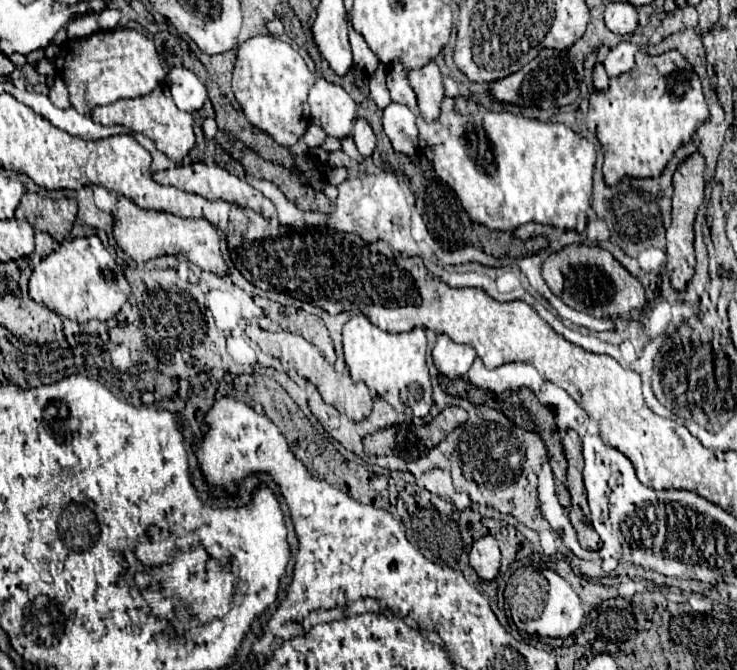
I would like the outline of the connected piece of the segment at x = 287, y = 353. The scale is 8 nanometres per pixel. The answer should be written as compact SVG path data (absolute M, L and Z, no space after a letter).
M249 324L247 326L247 334L251 340L255 340L255 343L259 345L261 350L272 357L278 358L282 365L285 367L286 374L294 374L296 372L299 376L303 376L305 380L309 380L313 386L317 386L321 398L325 400L325 404L331 404L335 406L339 412L343 412L349 420L353 422L359 422L363 418L367 418L373 410L373 398L369 394L369 388L359 382L355 384L349 376L341 376L335 372L335 368L321 356L321 352L309 344L305 338L300 335L292 334L288 331L269 332L255 326L255 324Z

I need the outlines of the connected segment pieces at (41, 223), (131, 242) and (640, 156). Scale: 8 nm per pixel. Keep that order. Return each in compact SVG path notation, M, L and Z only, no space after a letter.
M25 192L14 215L17 220L27 220L33 230L51 234L57 242L63 242L69 236L75 216L77 202L73 198L51 200L33 192Z
M119 196L117 216L115 216L115 240L117 246L137 262L139 268L143 268L143 264L151 258L175 254L175 256L185 256L189 262L217 276L229 274L221 254L223 234L219 234L219 230L205 218L181 218L171 212L143 210L137 204L133 204L129 198Z
M665 52L661 56L637 54L635 68L629 74L613 78L607 92L595 92L589 98L589 112L587 112L587 128L599 138L605 154L603 176L609 186L617 184L625 176L631 178L659 178L665 170L667 162L673 158L675 150L687 144L693 132L709 120L709 110L705 104L705 96L701 90L701 80L691 68L689 76L689 62L677 52Z

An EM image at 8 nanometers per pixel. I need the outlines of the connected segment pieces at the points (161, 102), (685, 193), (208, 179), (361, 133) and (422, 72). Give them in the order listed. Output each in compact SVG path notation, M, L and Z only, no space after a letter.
M159 84L149 96L143 96L137 100L119 100L119 102L113 102L107 106L97 106L91 116L97 124L103 124L103 126L121 124L121 126L131 128L133 132L145 134L147 138L151 138L155 142L159 152L163 152L167 158L171 158L177 164L189 154L189 150L195 144L193 116L189 112L181 112L175 106L167 84Z
M701 154L689 156L683 164L679 164L675 176L673 176L673 222L667 228L667 276L671 280L671 286L677 292L683 292L687 282L691 280L695 272L695 250L693 250L693 222L699 206L703 204L703 190L705 190L705 158Z
M197 162L197 164L189 164L189 166L177 166L177 168L171 168L171 170L161 170L161 172L153 172L153 180L159 182L159 184L169 184L169 186L175 186L179 190L185 190L185 192L193 192L193 194L199 194L207 200L225 200L225 202L231 202L235 206L243 206L243 208L251 208L255 210L257 214L261 214L263 218L267 218L269 222L275 222L277 218L277 212L275 212L275 206L269 198L265 198L259 190L251 188L245 180L239 180L237 176L229 174L225 168L213 164L203 164L203 162Z
M359 118L355 122L355 128L353 128L351 136L353 136L355 146L357 146L361 156L371 156L373 154L373 150L375 150L375 134L373 134L373 130L371 130L367 120Z
M429 62L423 68L407 70L407 78L411 82L411 88L417 94L417 106L421 116L427 122L433 122L441 114L441 102L445 98L443 78L435 62Z

